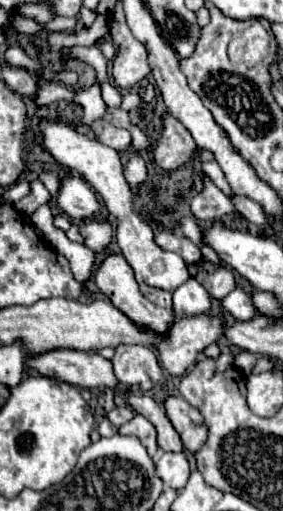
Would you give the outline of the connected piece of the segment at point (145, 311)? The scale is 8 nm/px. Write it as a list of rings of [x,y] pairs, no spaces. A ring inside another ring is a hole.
[[[106,253],[106,255],[104,255],[102,263],[100,263],[100,265],[96,267],[96,271],[94,271],[94,283],[96,283],[96,287],[98,287],[104,295],[108,295],[108,299],[110,299],[118,309],[122,309],[140,329],[150,329],[152,333],[162,335],[162,333],[166,333],[166,329],[172,325],[174,315],[172,315],[170,311],[154,305],[152,301],[148,301],[148,299],[142,295],[140,285],[138,285],[138,281],[134,279],[132,267],[126,263],[126,259],[124,259],[120,253]]]

